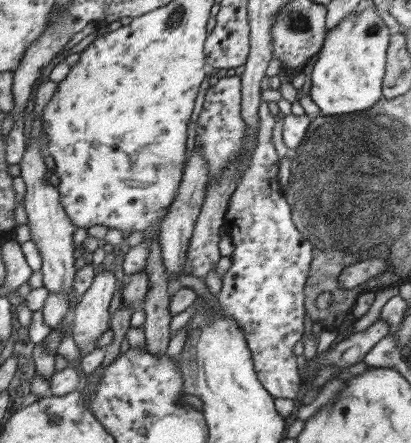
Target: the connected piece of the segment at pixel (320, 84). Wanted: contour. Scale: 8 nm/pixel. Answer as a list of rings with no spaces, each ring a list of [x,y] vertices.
[[[374,5],[362,12],[350,13],[325,34],[319,54],[309,67],[309,95],[322,114],[343,115],[368,110],[383,98],[382,83],[391,35]]]

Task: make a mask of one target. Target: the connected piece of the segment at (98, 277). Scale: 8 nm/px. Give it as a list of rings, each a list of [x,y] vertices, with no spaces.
[[[96,271],[92,285],[74,308],[72,337],[82,357],[99,348],[96,341],[110,327],[110,303],[117,291],[116,281],[112,271]]]

